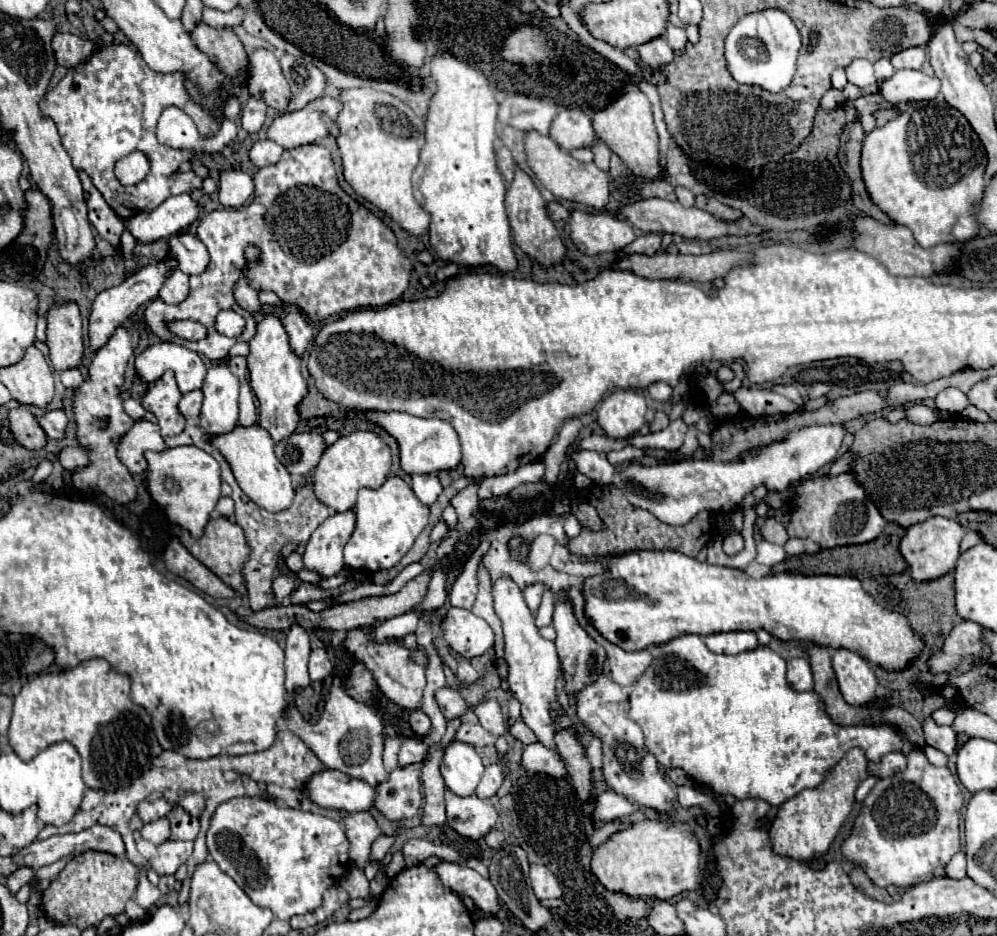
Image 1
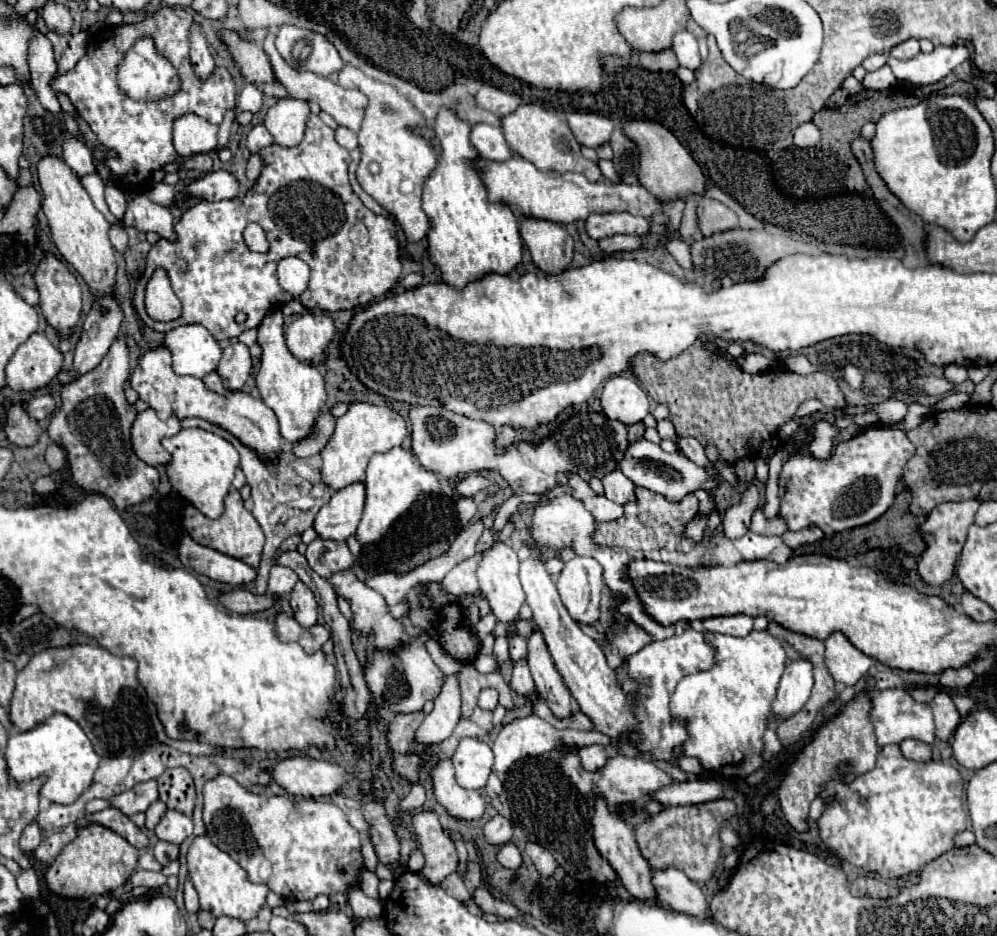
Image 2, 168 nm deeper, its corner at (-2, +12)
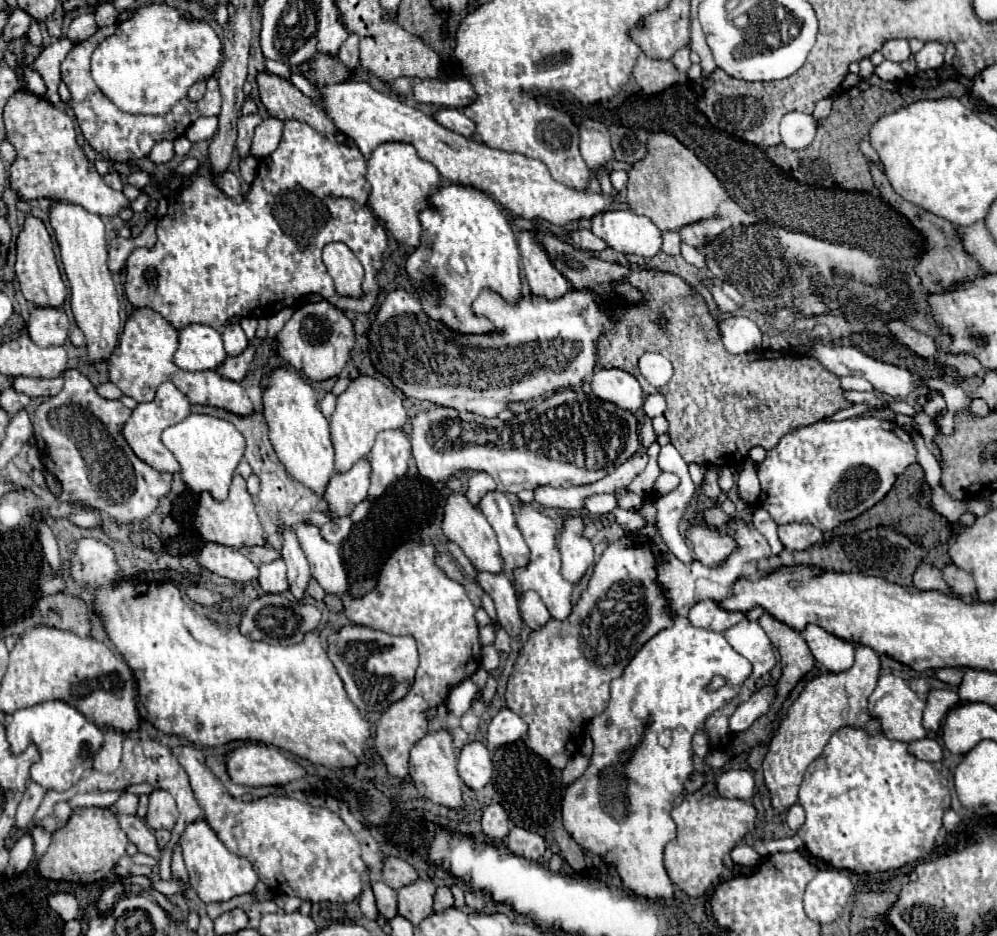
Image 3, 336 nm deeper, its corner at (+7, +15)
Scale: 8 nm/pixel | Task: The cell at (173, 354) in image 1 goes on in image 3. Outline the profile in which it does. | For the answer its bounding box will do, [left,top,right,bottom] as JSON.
[174,324,228,372]

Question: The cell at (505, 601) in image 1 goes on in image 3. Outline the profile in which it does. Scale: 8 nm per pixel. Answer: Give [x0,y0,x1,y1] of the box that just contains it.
[442,492,502,572]

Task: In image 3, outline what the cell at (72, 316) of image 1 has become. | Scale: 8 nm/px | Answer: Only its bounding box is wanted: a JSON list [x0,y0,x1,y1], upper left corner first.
[16,216,66,306]

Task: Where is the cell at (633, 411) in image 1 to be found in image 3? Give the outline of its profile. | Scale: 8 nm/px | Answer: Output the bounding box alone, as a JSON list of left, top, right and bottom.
[590,368,644,412]

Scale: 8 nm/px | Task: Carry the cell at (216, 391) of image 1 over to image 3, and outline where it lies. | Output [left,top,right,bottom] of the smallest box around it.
[222,322,248,356]

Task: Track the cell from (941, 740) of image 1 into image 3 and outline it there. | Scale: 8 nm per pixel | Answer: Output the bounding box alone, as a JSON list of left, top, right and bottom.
[924,690,960,732]

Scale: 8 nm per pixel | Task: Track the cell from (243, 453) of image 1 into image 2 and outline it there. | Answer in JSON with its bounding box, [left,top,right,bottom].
[129,347,281,465]

